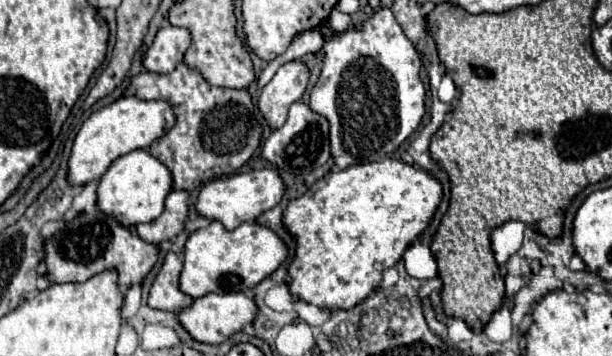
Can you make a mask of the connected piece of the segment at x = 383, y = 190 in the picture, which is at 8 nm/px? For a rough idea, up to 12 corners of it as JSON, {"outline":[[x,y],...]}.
{"outline":[[393,157],[289,201],[291,291],[351,309],[443,187]]}

